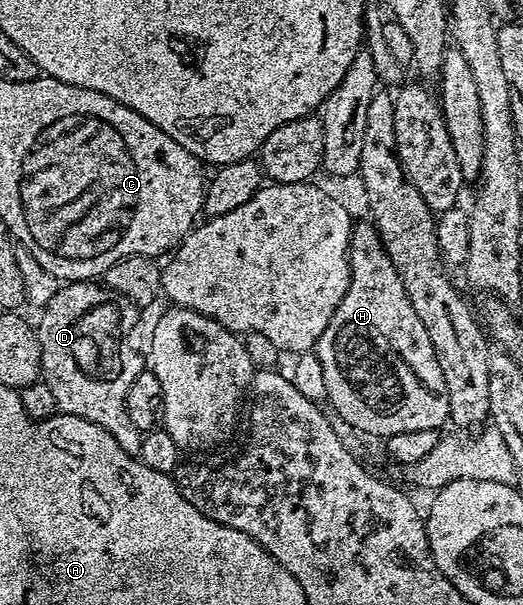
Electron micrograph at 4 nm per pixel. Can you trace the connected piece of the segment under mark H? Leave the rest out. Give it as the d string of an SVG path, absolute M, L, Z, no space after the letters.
M364 219L351 228L349 247L350 281L348 293L337 306L332 321L318 338L316 354L324 370L324 385L329 406L347 423L366 423L370 403L378 401L378 361L390 361L386 349L394 349L420 373L420 377L438 379L443 375L428 329L421 324L408 299L404 283L384 250L373 222Z

